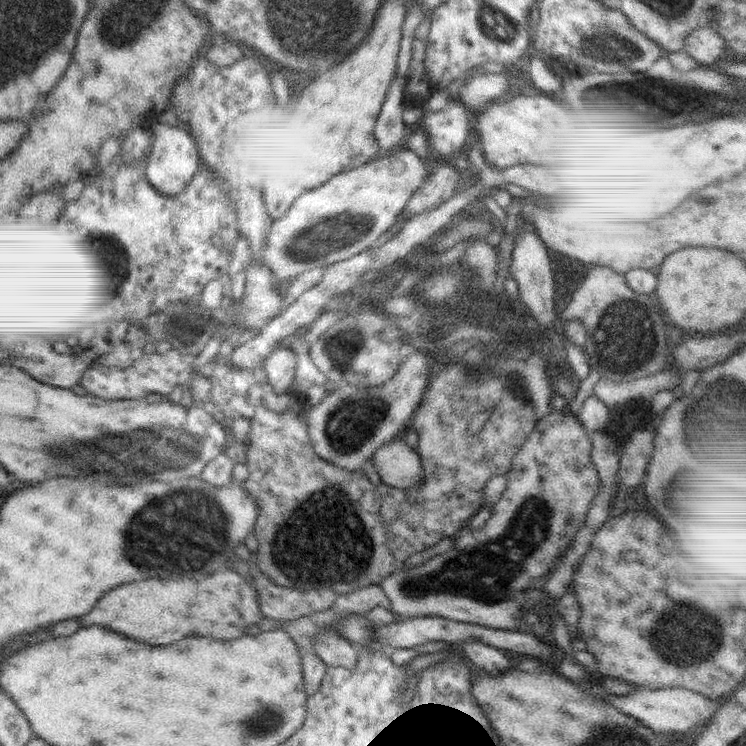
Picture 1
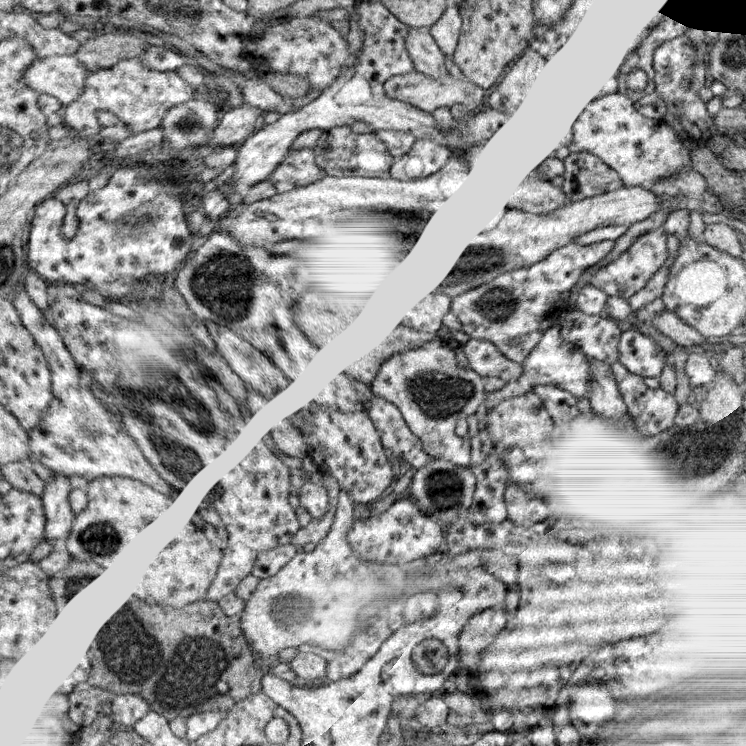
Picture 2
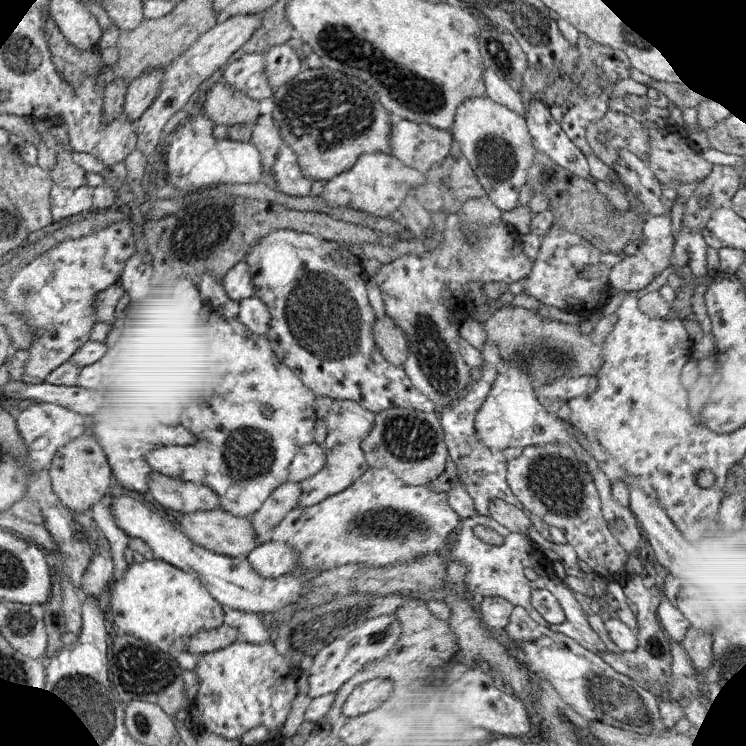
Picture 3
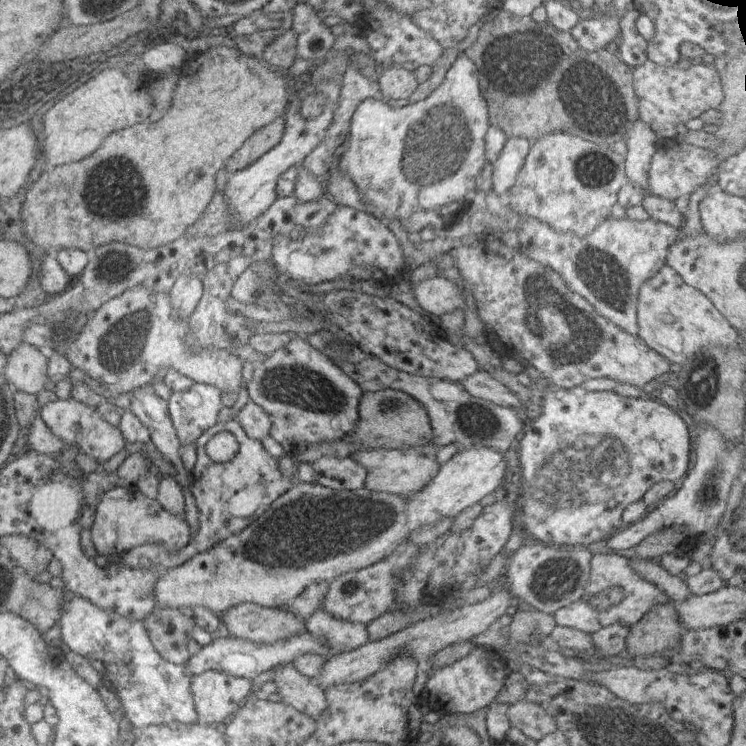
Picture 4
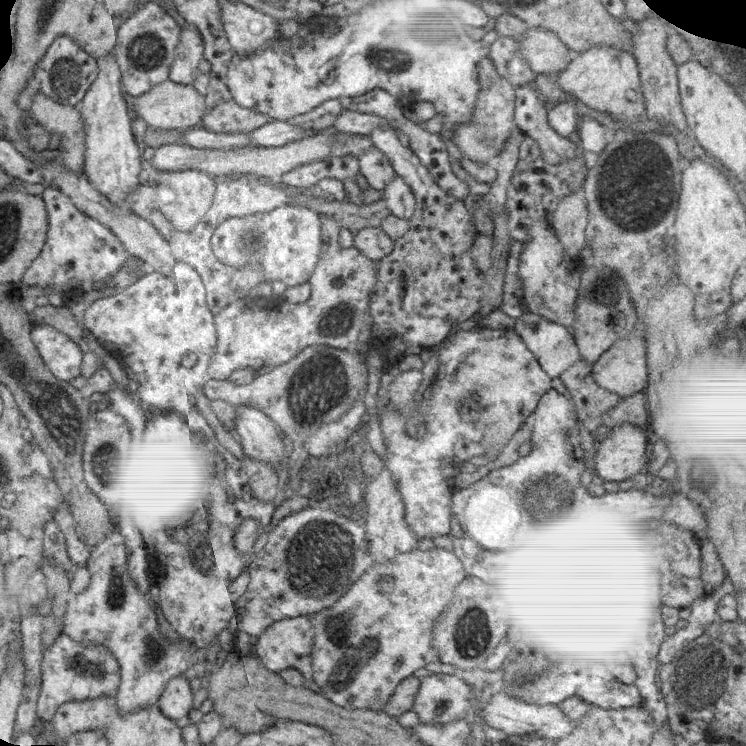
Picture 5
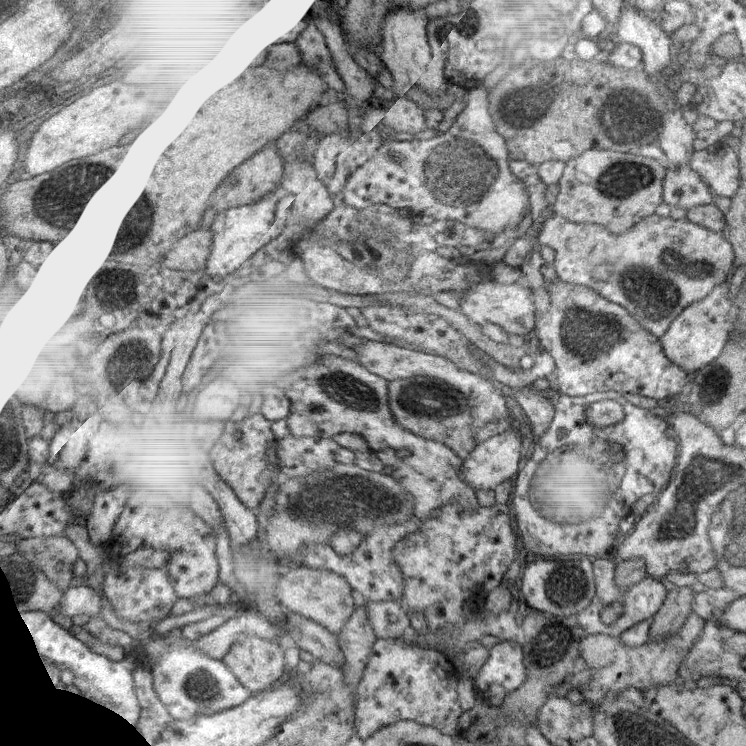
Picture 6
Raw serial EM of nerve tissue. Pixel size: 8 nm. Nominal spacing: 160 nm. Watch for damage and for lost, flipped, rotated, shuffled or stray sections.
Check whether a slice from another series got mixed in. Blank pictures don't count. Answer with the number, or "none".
1

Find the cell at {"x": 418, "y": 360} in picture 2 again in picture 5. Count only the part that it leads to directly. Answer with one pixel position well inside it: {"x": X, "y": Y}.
{"x": 252, "y": 335}

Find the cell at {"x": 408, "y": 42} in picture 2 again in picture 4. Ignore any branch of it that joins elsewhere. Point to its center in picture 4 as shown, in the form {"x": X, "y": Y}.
{"x": 301, "y": 692}

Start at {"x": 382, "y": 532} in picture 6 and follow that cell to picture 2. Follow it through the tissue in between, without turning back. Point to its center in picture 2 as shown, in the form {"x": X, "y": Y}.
{"x": 340, "y": 152}

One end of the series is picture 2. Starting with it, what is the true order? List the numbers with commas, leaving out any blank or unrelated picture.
2, 4, 6, 5, 3

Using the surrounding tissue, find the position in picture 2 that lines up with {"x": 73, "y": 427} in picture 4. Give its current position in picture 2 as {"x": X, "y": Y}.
{"x": 682, "y": 354}

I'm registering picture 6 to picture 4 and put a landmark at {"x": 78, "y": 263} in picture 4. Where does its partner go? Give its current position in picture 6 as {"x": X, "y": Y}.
{"x": 38, "y": 257}

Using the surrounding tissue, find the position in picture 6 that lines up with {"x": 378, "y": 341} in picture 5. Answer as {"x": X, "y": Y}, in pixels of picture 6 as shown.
{"x": 366, "y": 362}

